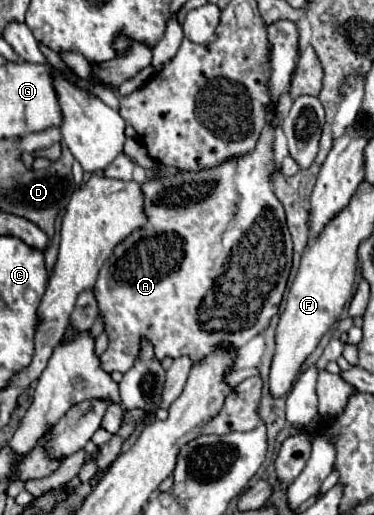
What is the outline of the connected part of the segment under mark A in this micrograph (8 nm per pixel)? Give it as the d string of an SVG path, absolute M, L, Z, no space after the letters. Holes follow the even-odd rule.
M276 21L276 23L270 23L268 25L268 43L270 43L270 79L268 79L268 93L270 93L270 105L268 105L268 125L264 125L260 137L258 137L258 143L256 143L256 149L252 149L252 153L246 153L244 157L230 157L228 161L222 161L220 165L212 167L212 169L202 169L202 171L178 171L176 175L170 175L170 177L158 177L158 179L150 179L150 181L144 181L142 183L142 193L144 193L144 215L148 217L146 225L132 231L120 245L116 245L116 249L112 251L112 257L108 257L108 261L104 263L104 267L100 269L100 275L98 275L98 281L94 285L94 295L96 295L96 301L98 301L98 309L100 309L100 317L104 321L104 331L108 335L108 349L100 355L100 367L106 371L106 373L112 373L112 371L120 371L120 373L126 373L128 369L132 369L134 361L136 361L136 355L140 353L140 341L142 339L148 339L154 347L154 357L158 361L162 361L164 357L190 357L192 363L198 363L202 361L204 357L208 357L208 353L212 353L216 347L222 347L222 349L238 349L242 347L244 343L248 343L252 337L256 337L258 333L262 333L270 319L278 313L278 305L282 301L282 293L286 289L286 279L290 275L290 267L292 267L292 239L290 239L290 233L288 233L288 227L286 227L286 217L284 217L284 207L282 203L278 201L278 197L274 195L272 191L272 175L278 171L278 165L274 163L274 129L276 129L276 103L280 101L284 89L288 87L290 83L290 75L294 73L294 67L296 67L296 61L298 61L298 29L296 29L296 23L294 21ZM250 209L250 227L238 227L236 225L236 213L248 213Z

